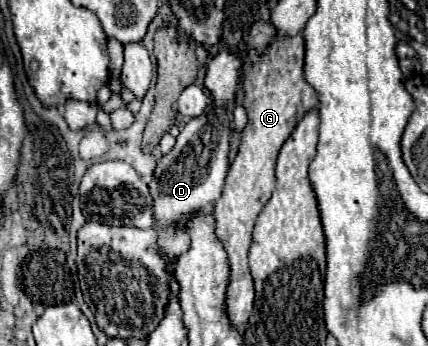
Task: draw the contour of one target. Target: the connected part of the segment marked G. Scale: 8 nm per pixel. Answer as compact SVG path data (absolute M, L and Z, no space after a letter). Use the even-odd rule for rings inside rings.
M258 22L250 30L248 54L244 62L244 100L248 126L242 132L240 148L230 164L222 198L214 204L212 216L216 220L216 238L222 242L230 262L230 282L226 310L232 326L246 322L254 306L254 282L248 268L248 250L252 244L254 222L274 192L276 156L288 140L302 116L318 106L318 94L302 76L304 66L304 38L278 38L270 22Z

